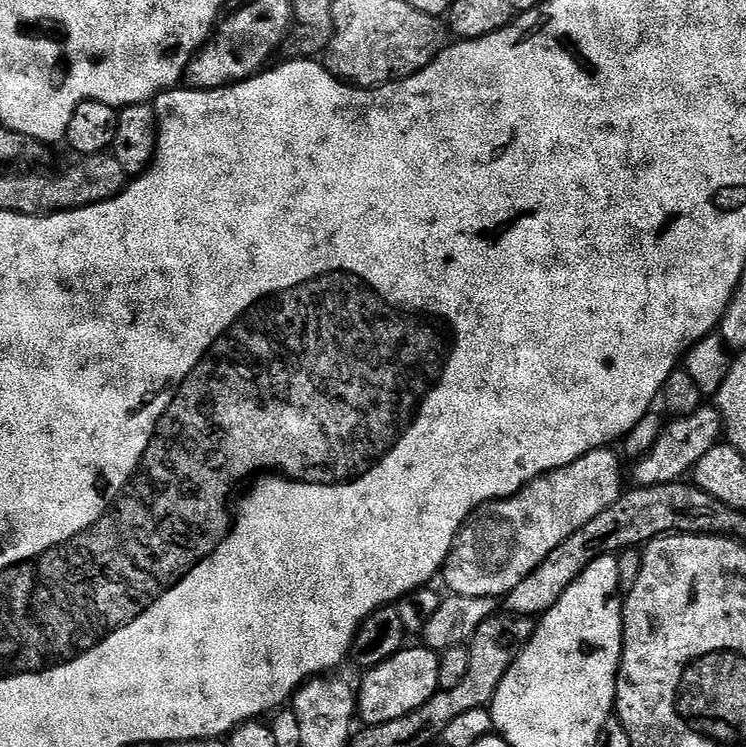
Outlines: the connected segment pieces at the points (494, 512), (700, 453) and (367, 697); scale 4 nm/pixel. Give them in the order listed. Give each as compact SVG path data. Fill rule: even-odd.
M611 447L599 448L590 454L586 454L582 458L578 458L574 462L570 462L570 466L562 466L558 470L550 470L543 472L538 478L534 478L522 490L518 490L512 496L508 496L505 500L491 500L489 504L481 504L475 512L469 516L464 527L460 529L460 533L456 535L454 546L450 550L448 560L445 562L442 569L442 581L448 587L447 591L453 596L469 596L470 598L503 598L507 596L510 590L514 590L514 586L518 586L518 582L522 582L522 578L526 578L526 574L530 574L538 566L542 566L542 562L546 562L546 558L556 549L557 546L562 546L562 542L566 542L566 538L570 538L570 534L574 534L574 530L582 530L582 526L586 526L586 522L591 522L592 519L598 518L598 514L602 514L602 510L606 510L606 506L614 506L614 502L618 502L618 498L625 491L626 483L624 484L624 476L626 480L626 468L620 465L618 457L612 453Z
M702 406L694 414L689 416L677 416L669 419L668 425L660 432L660 437L652 444L652 449L641 458L636 464L636 469L631 469L630 476L632 476L639 487L645 488L646 486L658 486L659 484L675 484L683 481L685 477L691 473L695 468L698 458L703 458L707 452L714 447L714 445L721 443L722 433L724 431L724 417L720 414L719 407Z
M405 646L386 662L367 669L364 681L358 684L356 710L365 725L394 722L394 718L408 716L410 710L418 710L440 688L438 666L440 657L427 646Z

